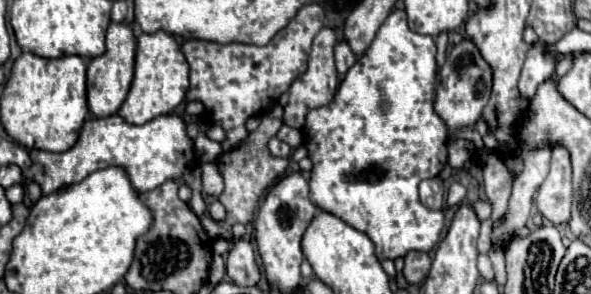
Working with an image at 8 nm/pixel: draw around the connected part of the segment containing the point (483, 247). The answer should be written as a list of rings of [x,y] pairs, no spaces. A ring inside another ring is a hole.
[[[485,221],[481,223],[480,234],[479,234],[479,238],[478,238],[478,242],[477,242],[477,249],[480,254],[488,253],[493,245],[492,240],[491,240],[493,223],[491,223],[491,231],[489,231],[489,235],[487,235],[487,233],[485,233],[485,235],[483,235],[483,223],[485,223]]]

